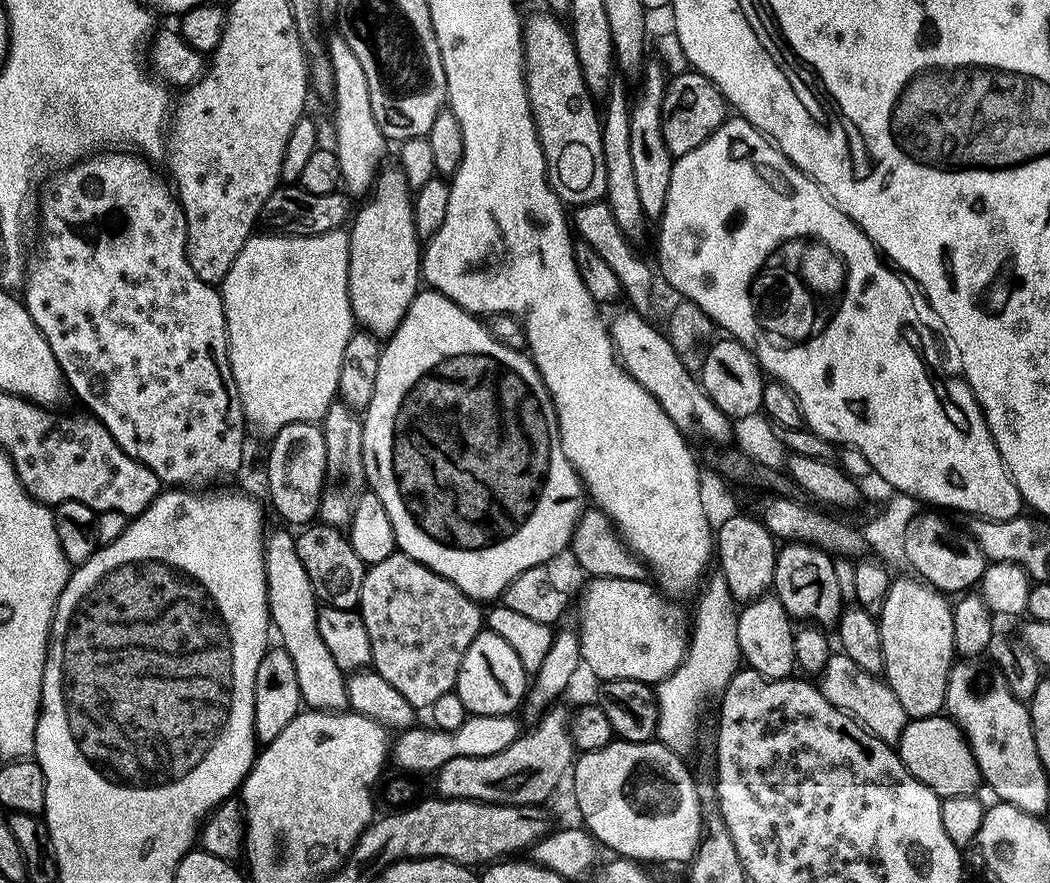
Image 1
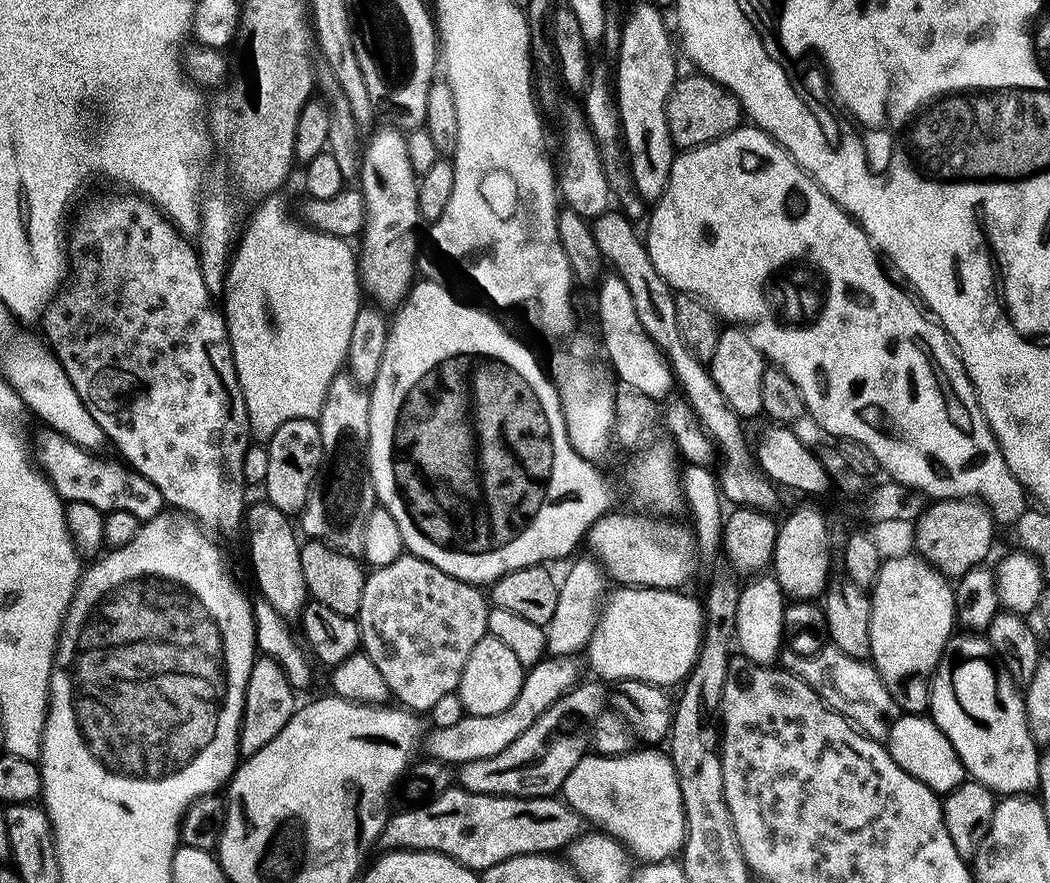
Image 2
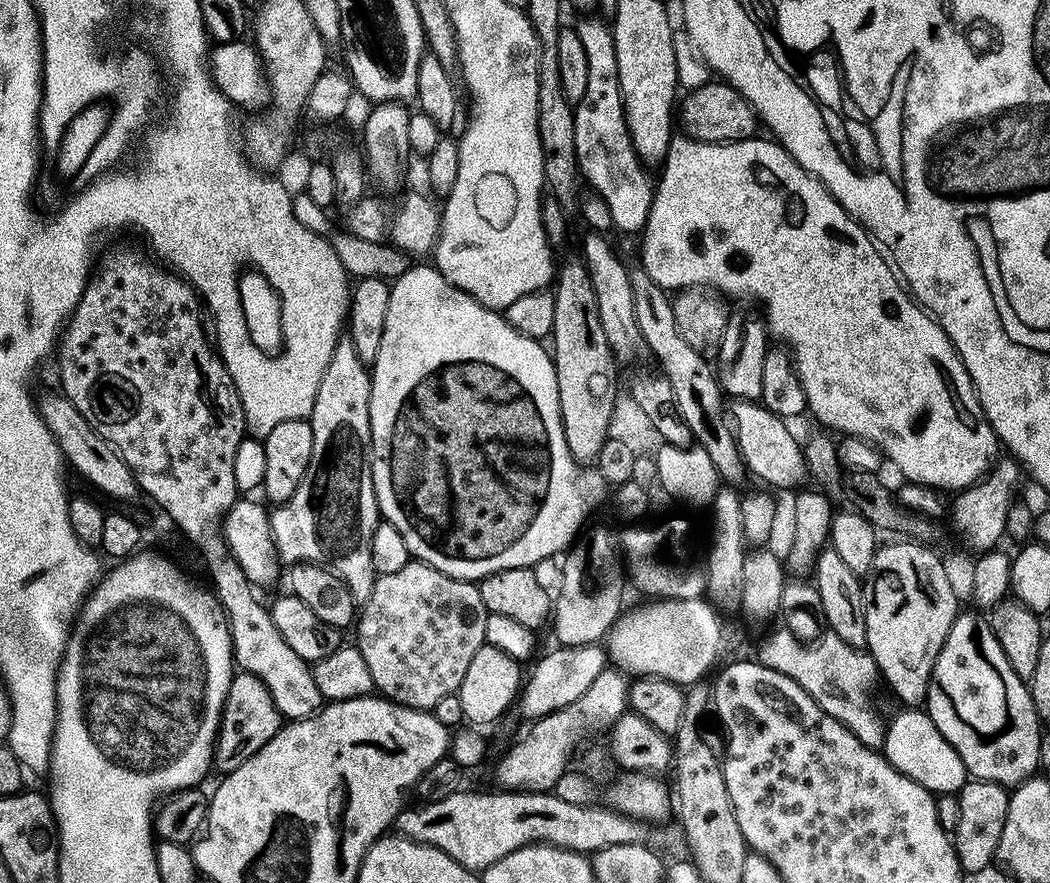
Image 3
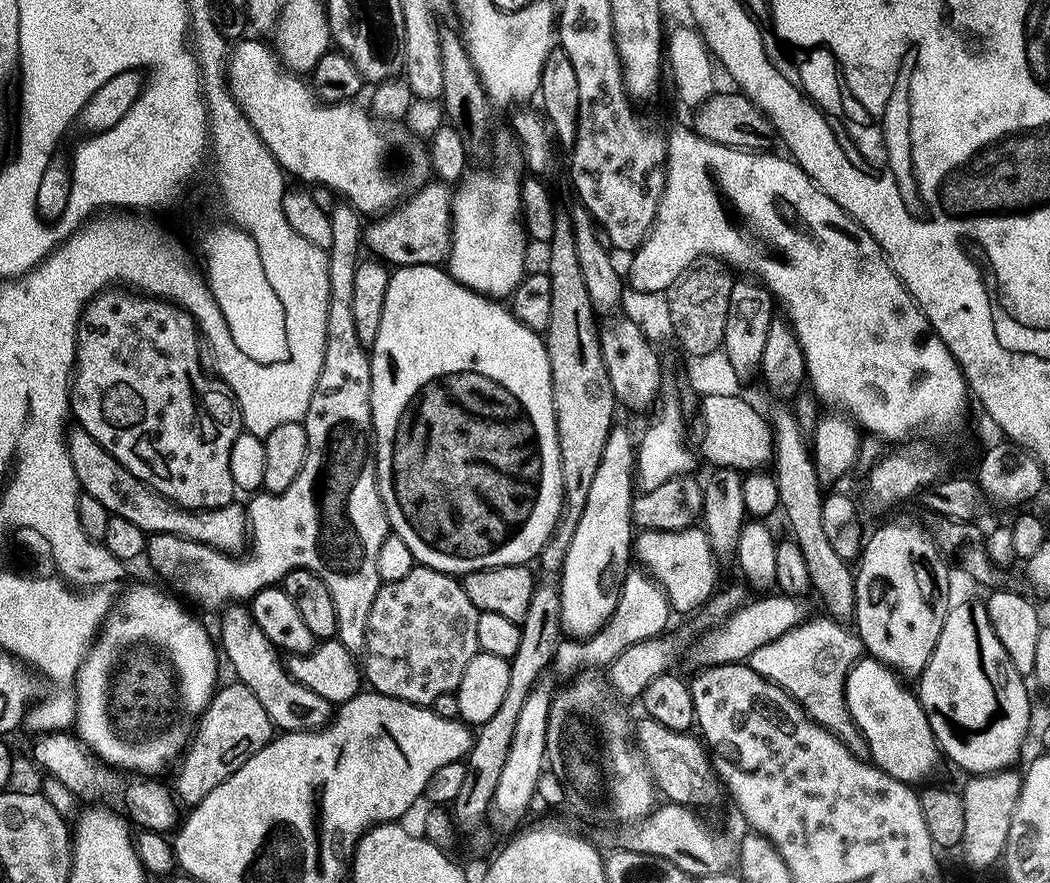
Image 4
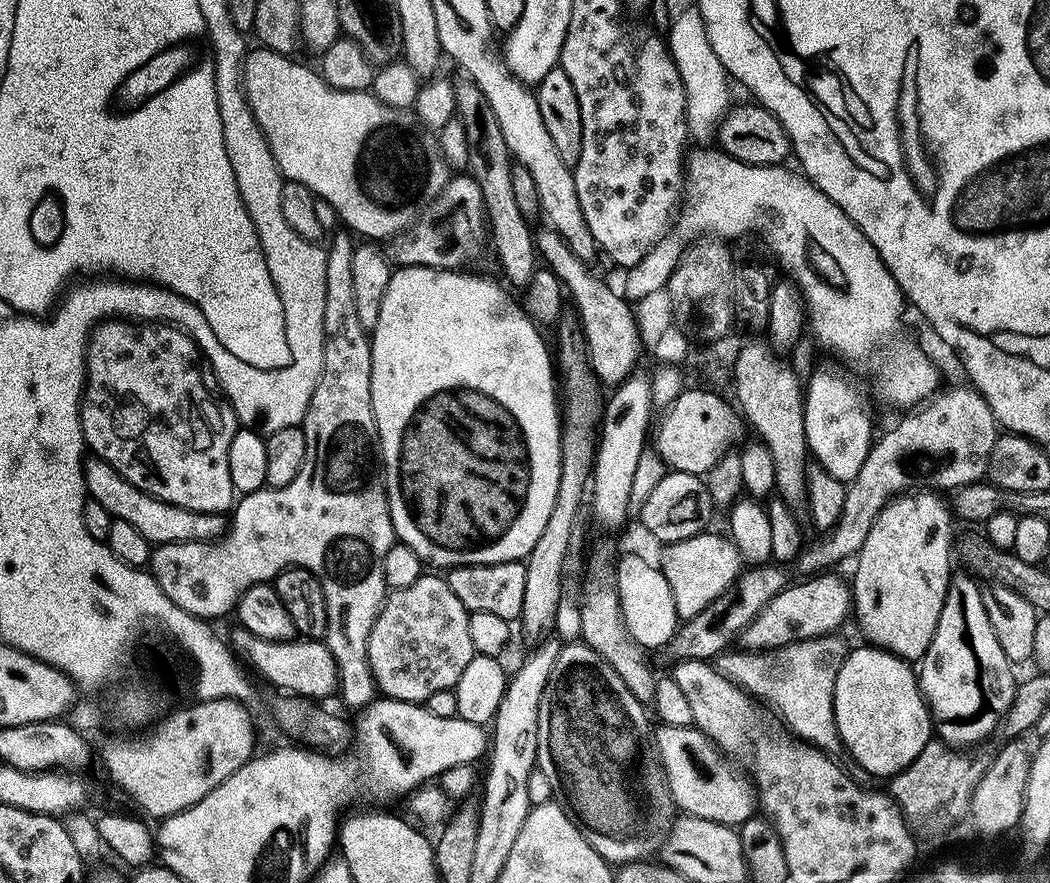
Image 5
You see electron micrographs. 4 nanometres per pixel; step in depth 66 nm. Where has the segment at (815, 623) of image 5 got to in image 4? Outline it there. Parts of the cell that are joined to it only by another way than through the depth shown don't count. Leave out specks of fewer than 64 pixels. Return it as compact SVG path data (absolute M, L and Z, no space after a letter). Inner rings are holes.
M764 594L751 604L745 603L727 620L717 623L713 632L708 632L691 649L692 656L697 660L697 665L711 666L713 664L734 664L747 661L758 646L766 646L770 642L780 640L787 632L791 632L805 619L804 608L801 601L794 596L783 594Z

